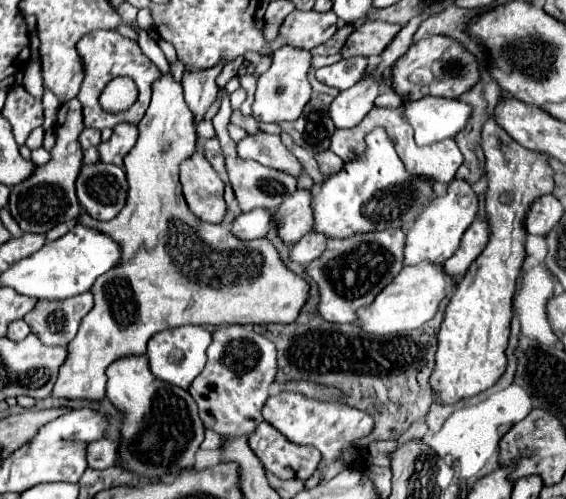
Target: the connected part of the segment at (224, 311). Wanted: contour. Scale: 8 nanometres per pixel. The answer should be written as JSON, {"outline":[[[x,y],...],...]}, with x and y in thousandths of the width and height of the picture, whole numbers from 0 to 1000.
{"outline":[[[284,152],[274,168],[270,168],[270,196],[267,196],[267,208],[253,232],[253,240],[246,244],[246,273],[242,273],[242,289],[235,293],[235,301],[221,313],[221,345],[224,345],[224,365],[228,365],[228,393],[224,393],[224,409],[221,417],[193,445],[175,445],[175,441],[164,441],[147,417],[136,433],[136,449],[143,453],[154,453],[161,461],[175,461],[178,469],[189,469],[193,477],[200,477],[210,493],[214,493],[214,521],[210,529],[193,541],[193,549],[182,549],[178,557],[171,557],[171,565],[164,569],[164,593],[168,593],[168,613],[164,621],[154,629],[154,637],[143,645],[140,653],[140,665],[136,673],[125,681],[122,689],[122,717],[115,725],[115,733],[108,733],[104,741],[104,762],[97,766],[94,774],[94,786],[90,794],[97,798],[118,798],[118,802],[133,802],[133,798],[150,798],[157,806],[178,806],[186,798],[186,774],[189,774],[189,737],[193,729],[200,729],[207,717],[217,717],[217,713],[239,713],[239,709],[256,709],[256,693],[263,685],[263,677],[274,669],[274,665],[284,665],[292,657],[313,657],[313,653],[327,653],[327,649],[348,649],[348,653],[394,653],[394,649],[479,649],[479,645],[496,645],[496,649],[511,649],[518,645],[525,633],[528,633],[528,621],[532,613],[539,609],[539,597],[542,597],[542,565],[532,557],[532,553],[521,553],[493,517],[489,501],[482,497],[479,485],[472,485],[468,477],[458,477],[458,481],[443,481],[443,485],[433,485],[433,481],[419,481],[405,469],[405,461],[398,461],[394,453],[387,449],[366,449],[366,445],[355,445],[348,433],[341,433],[327,409],[327,397],[323,397],[323,385],[320,385],[320,369],[316,369],[316,329],[334,317],[341,305],[345,305],[345,281],[348,281],[348,269],[345,269],[345,248],[341,248],[341,228],[334,220],[334,212],[327,208],[327,196],[323,196],[323,172],[313,168],[306,160],[306,152]]]}

